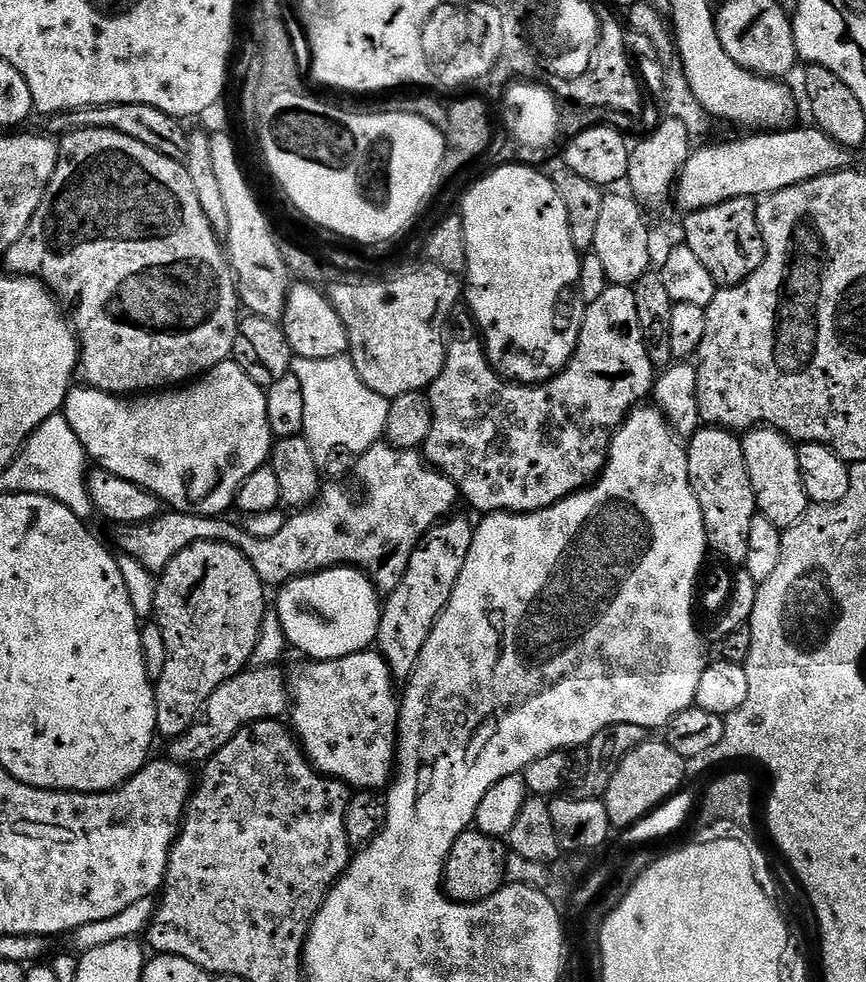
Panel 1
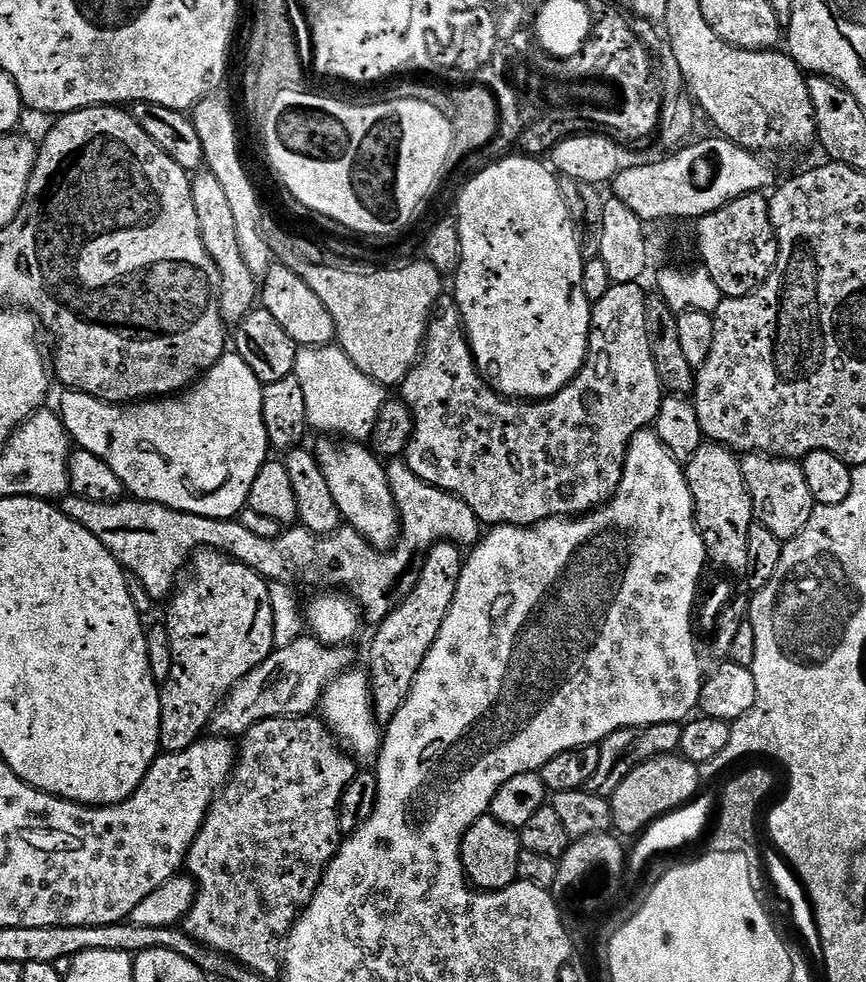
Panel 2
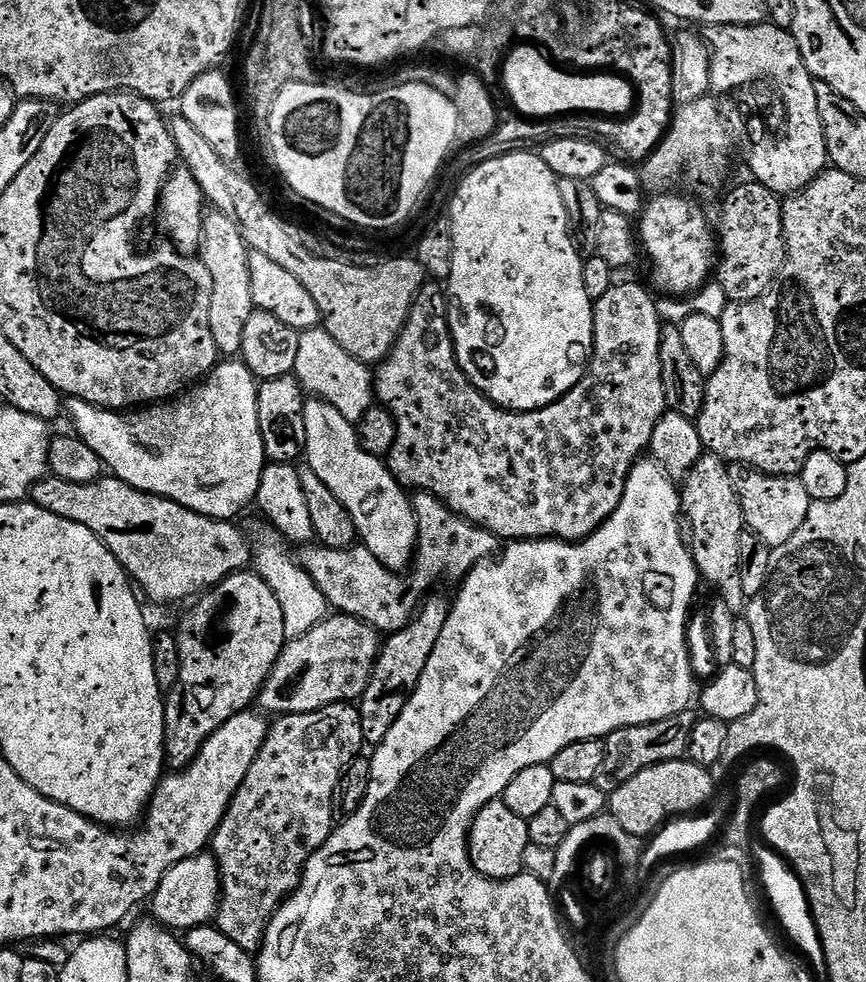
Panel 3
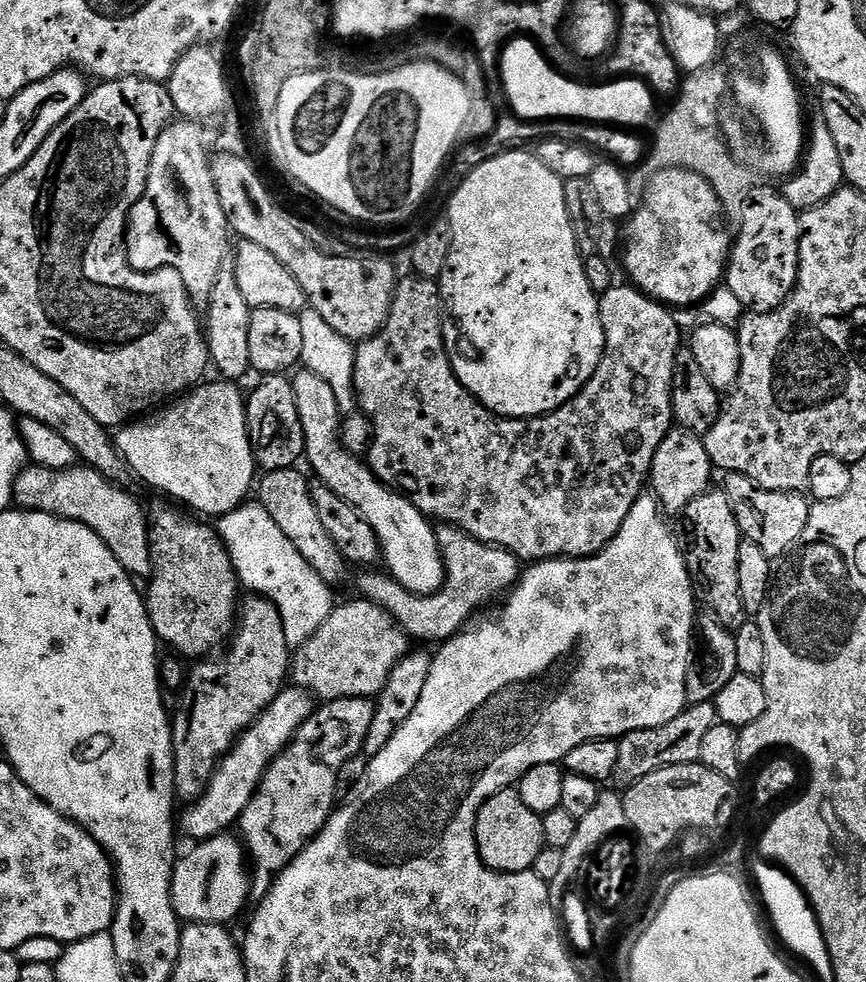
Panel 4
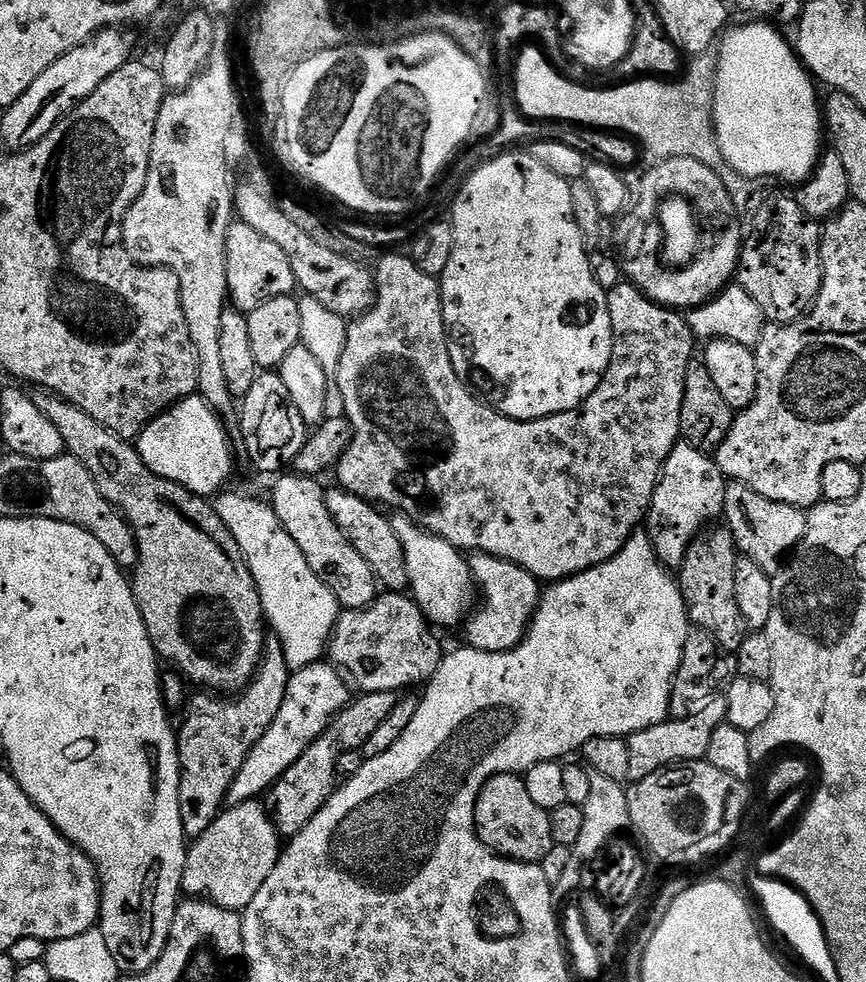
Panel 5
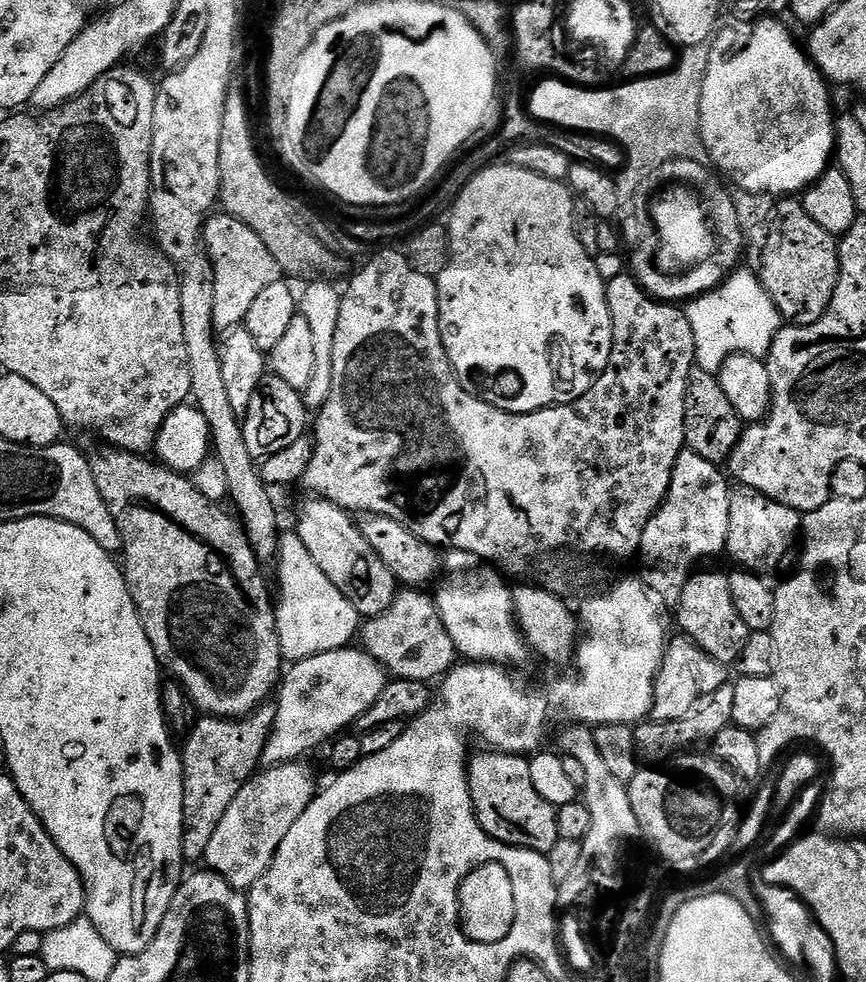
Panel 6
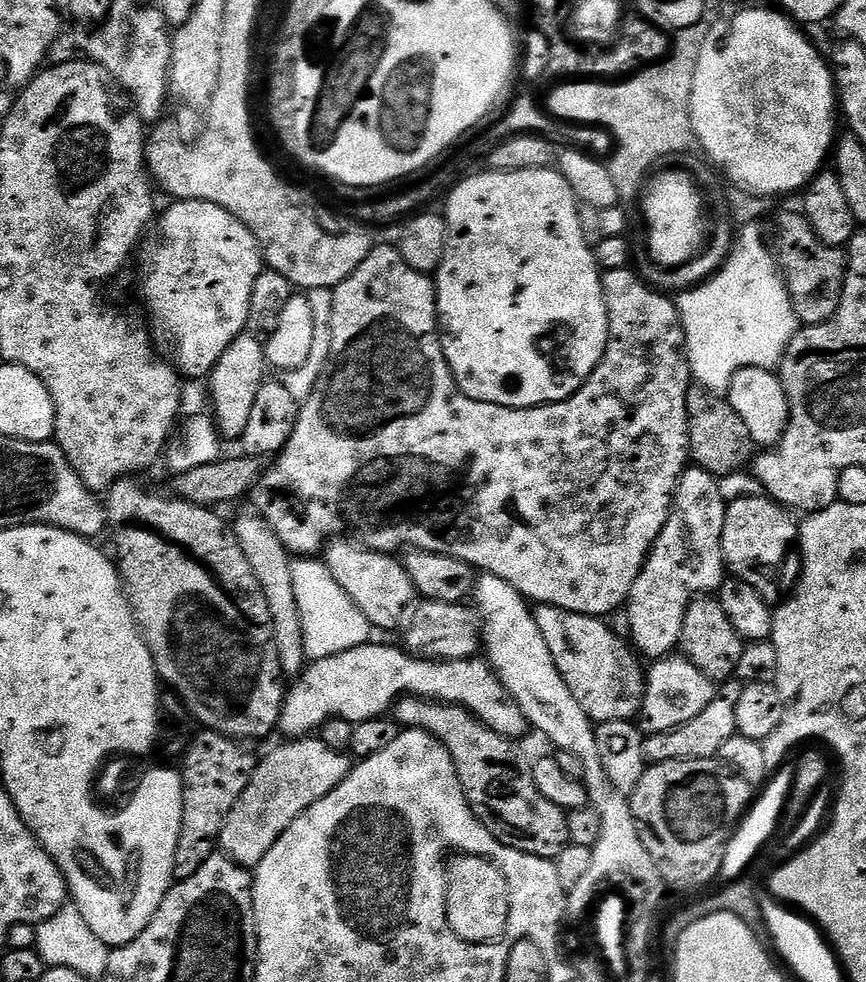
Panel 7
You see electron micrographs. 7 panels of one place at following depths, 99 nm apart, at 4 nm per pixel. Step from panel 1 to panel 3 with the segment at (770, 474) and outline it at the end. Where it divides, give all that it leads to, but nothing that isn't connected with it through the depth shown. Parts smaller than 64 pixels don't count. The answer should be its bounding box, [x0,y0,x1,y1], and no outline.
[728,464,813,548]

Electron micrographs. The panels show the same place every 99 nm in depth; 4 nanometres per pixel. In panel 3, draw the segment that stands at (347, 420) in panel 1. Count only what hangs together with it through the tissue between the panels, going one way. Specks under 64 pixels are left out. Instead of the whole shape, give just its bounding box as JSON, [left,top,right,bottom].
[294,326,374,425]

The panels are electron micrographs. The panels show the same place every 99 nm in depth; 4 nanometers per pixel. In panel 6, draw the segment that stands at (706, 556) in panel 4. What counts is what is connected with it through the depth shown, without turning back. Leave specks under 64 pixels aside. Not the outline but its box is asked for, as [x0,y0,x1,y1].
[674,570,750,666]

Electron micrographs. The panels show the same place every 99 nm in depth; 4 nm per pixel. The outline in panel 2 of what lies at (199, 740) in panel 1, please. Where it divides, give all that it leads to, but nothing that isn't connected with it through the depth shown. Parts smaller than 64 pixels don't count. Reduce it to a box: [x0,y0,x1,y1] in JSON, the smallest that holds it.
[211,634,356,738]

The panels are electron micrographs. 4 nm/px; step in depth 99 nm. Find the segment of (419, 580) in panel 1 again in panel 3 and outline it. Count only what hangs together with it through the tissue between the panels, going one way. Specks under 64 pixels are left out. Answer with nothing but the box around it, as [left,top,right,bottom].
[358,595,450,745]

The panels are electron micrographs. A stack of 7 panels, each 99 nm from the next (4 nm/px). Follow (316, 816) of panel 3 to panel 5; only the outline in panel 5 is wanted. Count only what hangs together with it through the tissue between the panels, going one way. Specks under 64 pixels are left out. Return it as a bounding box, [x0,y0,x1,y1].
[266,692,398,838]

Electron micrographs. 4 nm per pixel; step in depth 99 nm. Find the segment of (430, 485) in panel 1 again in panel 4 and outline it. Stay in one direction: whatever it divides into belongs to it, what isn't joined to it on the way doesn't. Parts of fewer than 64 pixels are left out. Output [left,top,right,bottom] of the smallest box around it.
[12,466,522,641]

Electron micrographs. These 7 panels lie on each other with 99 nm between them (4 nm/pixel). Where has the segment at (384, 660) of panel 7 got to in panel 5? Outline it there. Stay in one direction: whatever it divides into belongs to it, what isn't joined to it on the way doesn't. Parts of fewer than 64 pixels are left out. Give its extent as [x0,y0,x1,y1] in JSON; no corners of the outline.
[227,662,350,804]

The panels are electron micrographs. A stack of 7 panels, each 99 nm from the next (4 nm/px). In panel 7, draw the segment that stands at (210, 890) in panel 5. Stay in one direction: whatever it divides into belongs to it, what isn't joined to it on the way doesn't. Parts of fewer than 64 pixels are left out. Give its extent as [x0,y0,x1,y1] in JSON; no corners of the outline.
[219,738,354,870]

